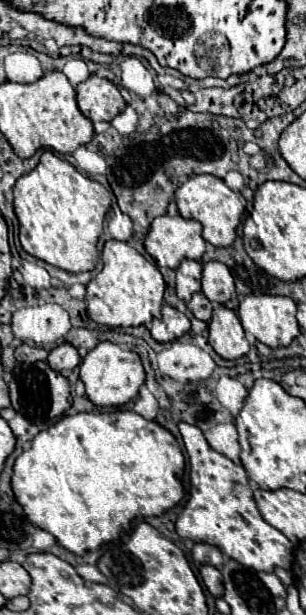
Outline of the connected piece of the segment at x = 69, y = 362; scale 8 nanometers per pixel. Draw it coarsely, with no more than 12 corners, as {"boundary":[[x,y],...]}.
{"boundary":[[69,342],[49,352],[49,366],[57,372],[71,372],[81,356]]}

